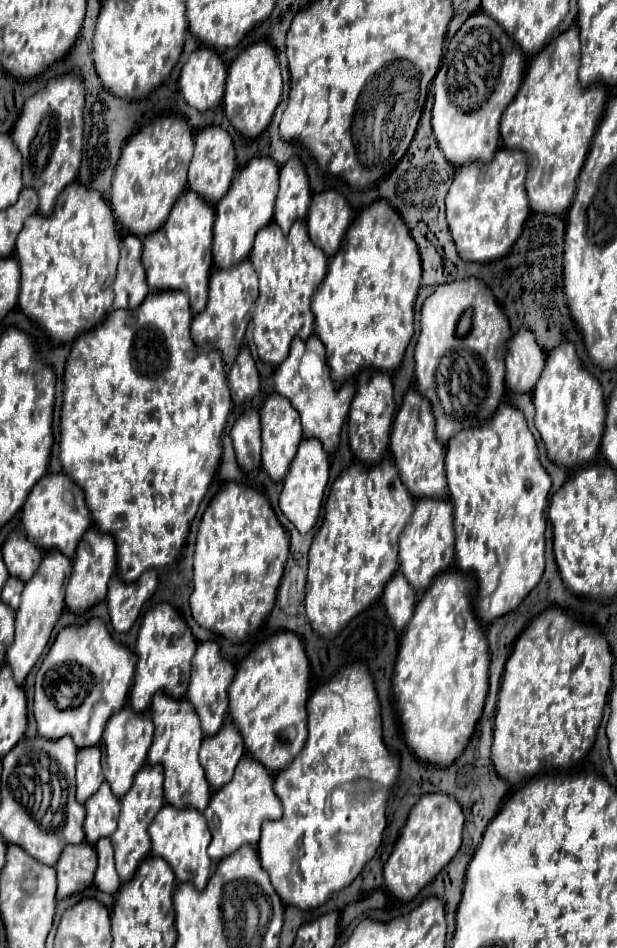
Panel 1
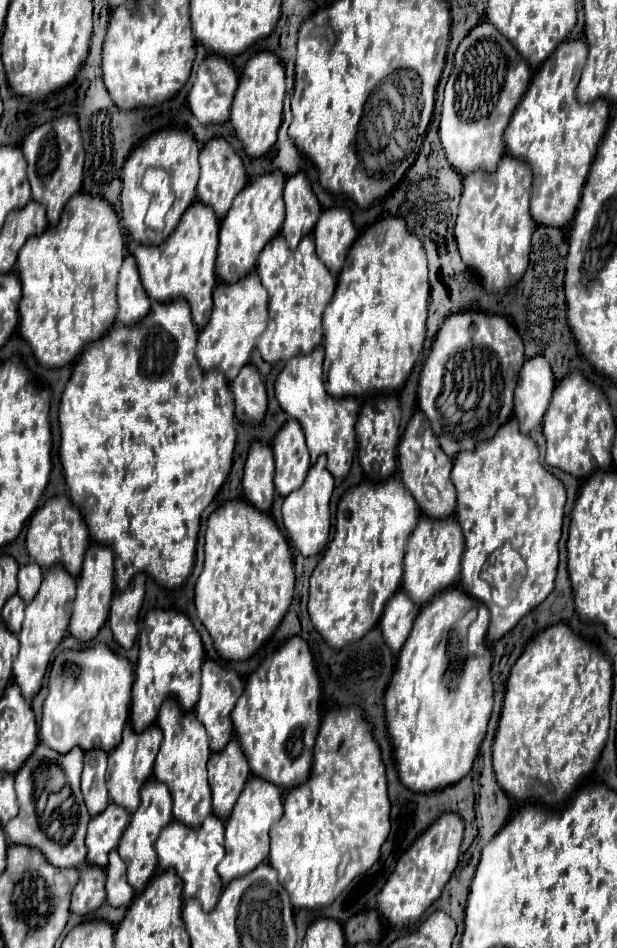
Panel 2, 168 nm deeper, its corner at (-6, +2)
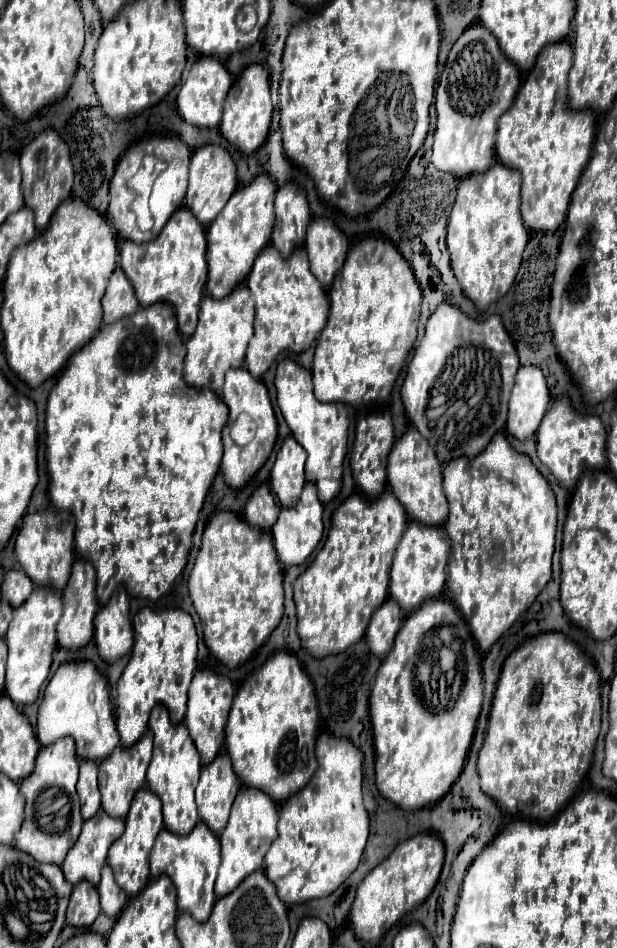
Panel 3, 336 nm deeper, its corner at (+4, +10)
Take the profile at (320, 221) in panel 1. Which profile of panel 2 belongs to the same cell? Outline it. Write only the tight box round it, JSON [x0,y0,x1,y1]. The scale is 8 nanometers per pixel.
[313,206,357,274]

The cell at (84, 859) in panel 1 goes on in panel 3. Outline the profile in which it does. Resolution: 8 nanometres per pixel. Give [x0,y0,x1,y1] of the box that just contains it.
[67,882,99,928]

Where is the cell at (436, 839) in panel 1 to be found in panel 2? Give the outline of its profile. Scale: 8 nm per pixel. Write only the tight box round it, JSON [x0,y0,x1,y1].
[377,812,465,928]

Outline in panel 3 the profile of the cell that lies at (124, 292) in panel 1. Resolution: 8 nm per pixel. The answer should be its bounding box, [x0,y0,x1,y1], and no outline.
[103,268,139,324]

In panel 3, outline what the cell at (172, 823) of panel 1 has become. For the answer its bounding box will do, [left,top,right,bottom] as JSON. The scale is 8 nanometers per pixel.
[151,822,221,922]

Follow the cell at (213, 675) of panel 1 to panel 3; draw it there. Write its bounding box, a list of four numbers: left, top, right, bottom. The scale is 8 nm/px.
[185,670,235,764]

